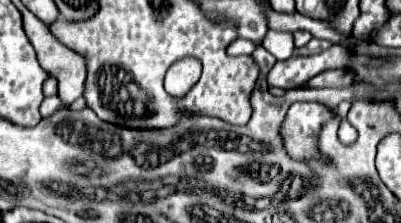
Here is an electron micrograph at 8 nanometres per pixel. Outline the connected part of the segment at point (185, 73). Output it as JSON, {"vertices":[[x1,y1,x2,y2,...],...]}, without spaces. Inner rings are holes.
{"vertices":[[182,59,166,75,166,91,172,97,184,97,201,76,202,65,196,59]]}

